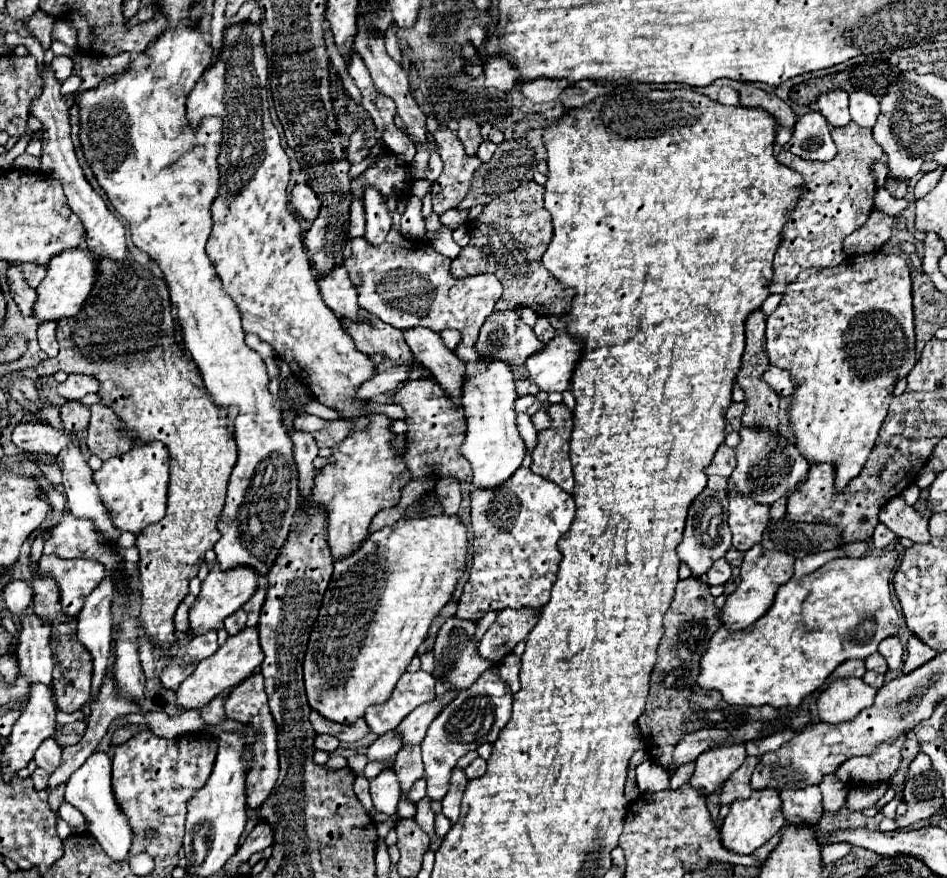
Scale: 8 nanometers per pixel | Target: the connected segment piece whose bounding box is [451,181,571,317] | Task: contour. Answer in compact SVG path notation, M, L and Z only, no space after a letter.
M529 181L511 193L499 195L485 211L469 223L469 245L453 259L451 271L455 277L493 273L503 285L503 295L497 301L499 309L531 307L537 315L567 315L571 311L571 293L543 267L541 255L549 245L553 227L551 215L543 207L543 185Z

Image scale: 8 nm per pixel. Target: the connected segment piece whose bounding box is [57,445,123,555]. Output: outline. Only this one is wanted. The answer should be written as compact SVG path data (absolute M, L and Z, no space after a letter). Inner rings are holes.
M79 445L65 447L65 451L61 451L57 457L59 457L59 461L61 461L59 467L61 467L61 471L63 471L63 489L65 489L65 495L67 495L67 507L69 507L69 513L71 513L73 517L87 517L87 519L93 523L95 533L103 539L103 543L105 543L113 553L121 555L123 549L121 549L119 543L117 543L121 531L117 531L117 527L115 527L113 521L111 521L109 511L107 511L105 505L101 503L99 491L97 491L95 481L93 481L93 477L91 477L93 471L91 471L91 467L87 465L85 457L81 455Z

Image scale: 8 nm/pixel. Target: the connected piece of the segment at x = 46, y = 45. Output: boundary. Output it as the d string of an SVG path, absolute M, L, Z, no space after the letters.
M41 10L35 13L27 22L27 28L31 35L40 41L43 49L47 50L51 47L51 32L53 27L53 15L47 15Z

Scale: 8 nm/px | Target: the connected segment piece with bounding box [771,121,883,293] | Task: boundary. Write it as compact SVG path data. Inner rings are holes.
M853 121L845 127L835 127L831 135L837 145L837 155L831 161L801 159L787 149L777 155L777 161L801 173L805 183L775 251L773 293L783 293L805 269L823 269L841 263L847 257L843 251L843 239L857 227L863 227L873 211L875 181L871 179L869 165L883 157L881 147L875 143L871 129L859 127Z

